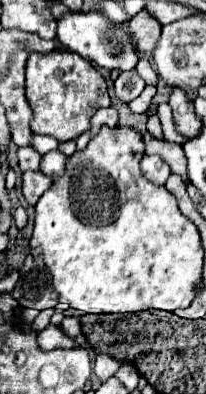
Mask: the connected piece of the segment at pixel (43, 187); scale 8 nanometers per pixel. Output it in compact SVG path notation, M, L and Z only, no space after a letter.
M25 171L23 173L23 195L29 205L35 205L39 197L51 187L51 177L41 171Z

